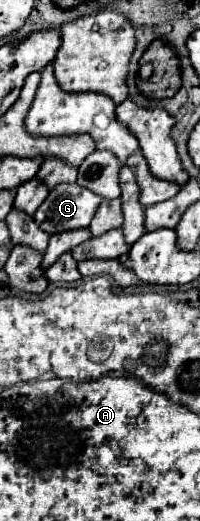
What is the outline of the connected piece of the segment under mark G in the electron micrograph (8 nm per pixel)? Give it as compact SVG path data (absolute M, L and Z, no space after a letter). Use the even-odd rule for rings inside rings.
M60 184L34 214L34 222L48 234L88 228L102 198L78 184Z

